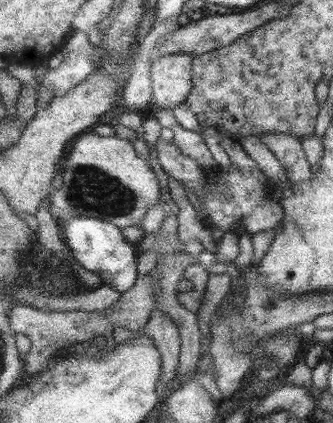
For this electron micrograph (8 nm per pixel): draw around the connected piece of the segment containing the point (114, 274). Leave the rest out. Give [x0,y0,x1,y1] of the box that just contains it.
[61,216,139,293]

